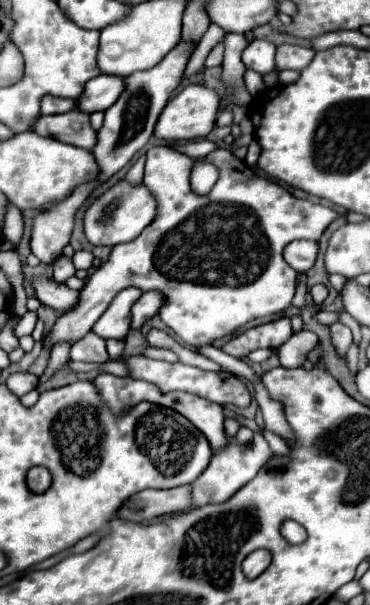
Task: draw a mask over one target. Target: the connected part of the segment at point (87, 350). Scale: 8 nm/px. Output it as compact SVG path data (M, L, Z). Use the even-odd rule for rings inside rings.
M88 332L80 342L76 342L70 348L70 360L74 362L94 362L94 364L104 364L110 360L106 352L106 342L96 336L94 332Z

